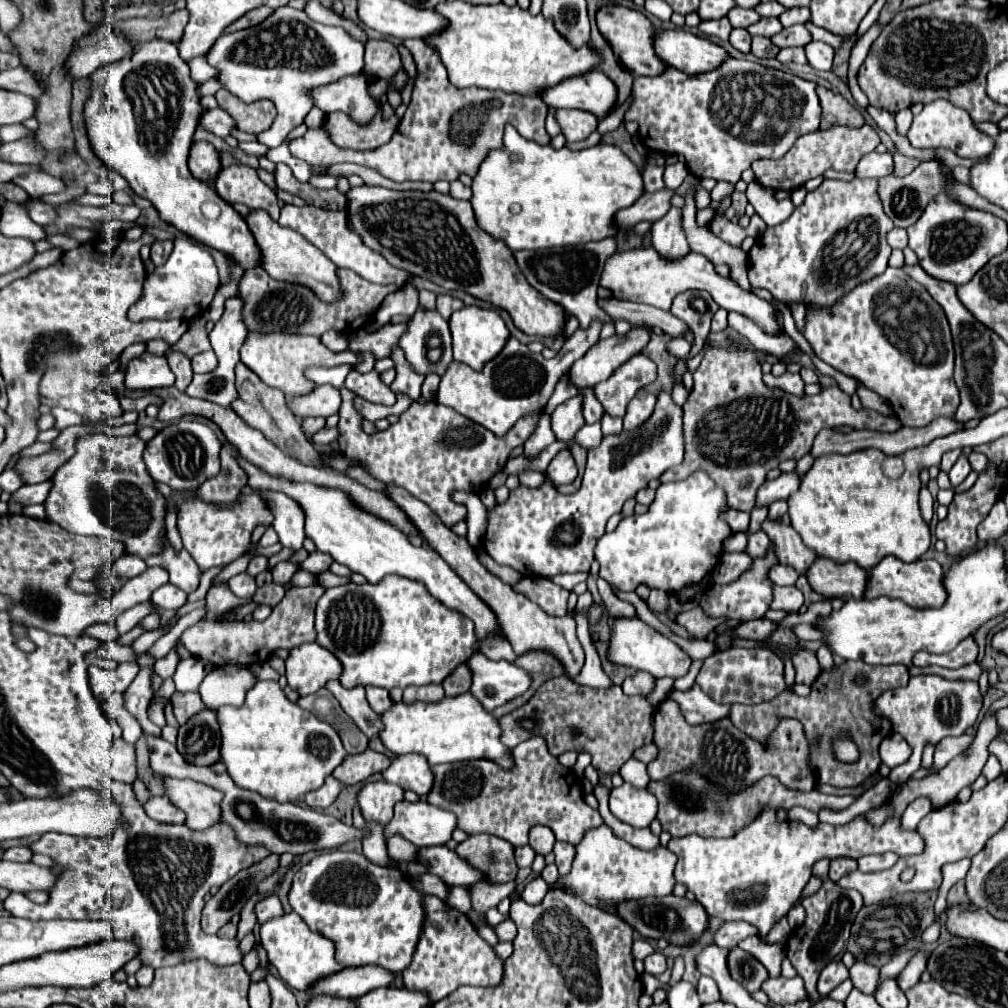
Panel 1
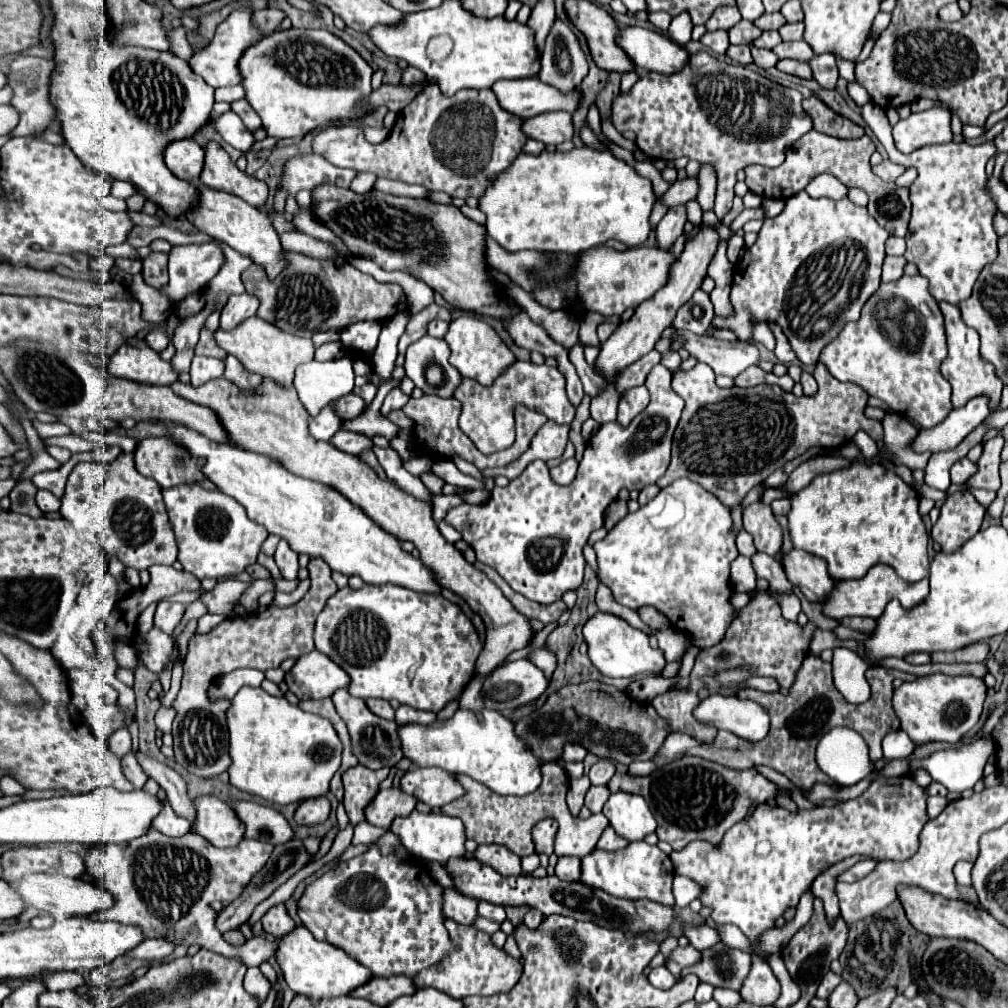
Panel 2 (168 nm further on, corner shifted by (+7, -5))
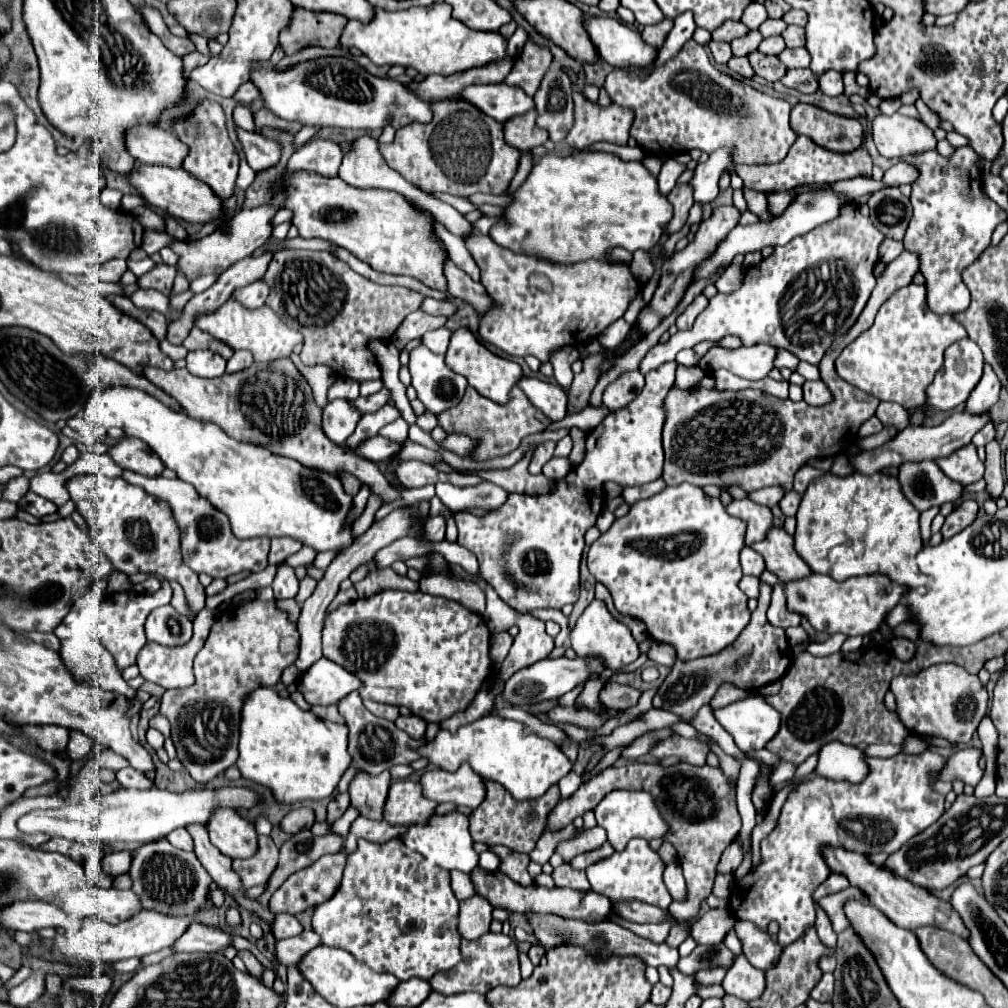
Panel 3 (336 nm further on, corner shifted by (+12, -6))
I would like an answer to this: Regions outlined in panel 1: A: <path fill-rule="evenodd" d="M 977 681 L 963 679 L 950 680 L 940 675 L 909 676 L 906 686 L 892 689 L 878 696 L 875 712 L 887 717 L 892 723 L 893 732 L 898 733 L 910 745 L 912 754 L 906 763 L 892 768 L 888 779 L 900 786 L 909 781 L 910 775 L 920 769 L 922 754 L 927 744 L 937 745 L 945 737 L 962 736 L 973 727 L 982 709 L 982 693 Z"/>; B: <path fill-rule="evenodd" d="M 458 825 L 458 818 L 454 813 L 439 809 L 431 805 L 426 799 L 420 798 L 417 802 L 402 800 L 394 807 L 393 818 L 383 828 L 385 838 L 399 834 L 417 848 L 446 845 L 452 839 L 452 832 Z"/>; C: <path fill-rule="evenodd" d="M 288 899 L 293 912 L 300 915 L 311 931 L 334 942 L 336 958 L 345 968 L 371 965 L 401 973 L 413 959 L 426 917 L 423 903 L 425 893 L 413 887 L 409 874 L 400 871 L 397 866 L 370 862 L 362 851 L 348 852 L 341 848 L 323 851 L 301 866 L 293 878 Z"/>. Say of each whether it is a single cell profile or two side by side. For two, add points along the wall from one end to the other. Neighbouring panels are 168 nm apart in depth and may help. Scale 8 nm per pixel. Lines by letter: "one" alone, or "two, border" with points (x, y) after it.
A: one
B: one
C: one

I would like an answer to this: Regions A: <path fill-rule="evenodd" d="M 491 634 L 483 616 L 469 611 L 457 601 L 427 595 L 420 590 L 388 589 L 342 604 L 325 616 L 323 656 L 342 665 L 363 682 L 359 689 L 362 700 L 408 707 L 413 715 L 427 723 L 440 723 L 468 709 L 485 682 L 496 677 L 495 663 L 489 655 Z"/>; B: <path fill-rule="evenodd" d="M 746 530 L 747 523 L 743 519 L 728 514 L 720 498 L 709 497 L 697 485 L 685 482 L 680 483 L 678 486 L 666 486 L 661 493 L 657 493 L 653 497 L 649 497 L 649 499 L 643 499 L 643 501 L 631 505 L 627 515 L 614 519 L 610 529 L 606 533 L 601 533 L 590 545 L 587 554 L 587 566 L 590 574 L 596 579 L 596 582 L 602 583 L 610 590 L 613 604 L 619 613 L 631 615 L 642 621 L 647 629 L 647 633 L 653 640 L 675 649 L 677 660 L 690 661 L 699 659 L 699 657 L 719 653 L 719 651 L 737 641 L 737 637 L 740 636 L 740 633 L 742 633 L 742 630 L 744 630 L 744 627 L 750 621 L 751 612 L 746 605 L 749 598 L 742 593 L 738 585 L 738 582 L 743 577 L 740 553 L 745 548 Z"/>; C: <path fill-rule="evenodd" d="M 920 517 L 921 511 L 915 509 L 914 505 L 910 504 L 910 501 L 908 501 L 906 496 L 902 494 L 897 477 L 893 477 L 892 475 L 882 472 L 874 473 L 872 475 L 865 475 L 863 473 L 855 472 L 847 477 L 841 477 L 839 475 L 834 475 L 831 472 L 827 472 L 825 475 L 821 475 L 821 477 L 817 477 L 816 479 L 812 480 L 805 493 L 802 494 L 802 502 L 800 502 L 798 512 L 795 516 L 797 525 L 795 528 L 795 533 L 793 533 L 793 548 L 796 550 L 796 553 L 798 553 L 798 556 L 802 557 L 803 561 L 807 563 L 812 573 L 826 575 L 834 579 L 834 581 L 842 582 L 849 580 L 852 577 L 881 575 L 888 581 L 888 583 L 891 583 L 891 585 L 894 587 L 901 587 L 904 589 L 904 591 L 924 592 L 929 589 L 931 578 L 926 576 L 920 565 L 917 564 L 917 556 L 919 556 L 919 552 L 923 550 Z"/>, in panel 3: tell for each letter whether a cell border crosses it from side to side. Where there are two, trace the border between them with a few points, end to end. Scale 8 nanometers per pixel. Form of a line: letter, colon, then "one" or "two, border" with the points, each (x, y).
A: one
B: one
C: one

